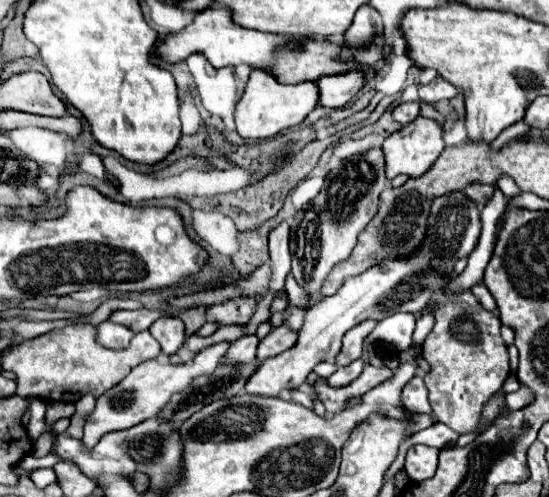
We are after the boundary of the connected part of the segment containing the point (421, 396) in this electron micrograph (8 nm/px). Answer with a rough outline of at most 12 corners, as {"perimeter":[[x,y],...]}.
{"perimeter":[[415,376],[403,390],[403,404],[413,414],[435,414],[427,386]]}

